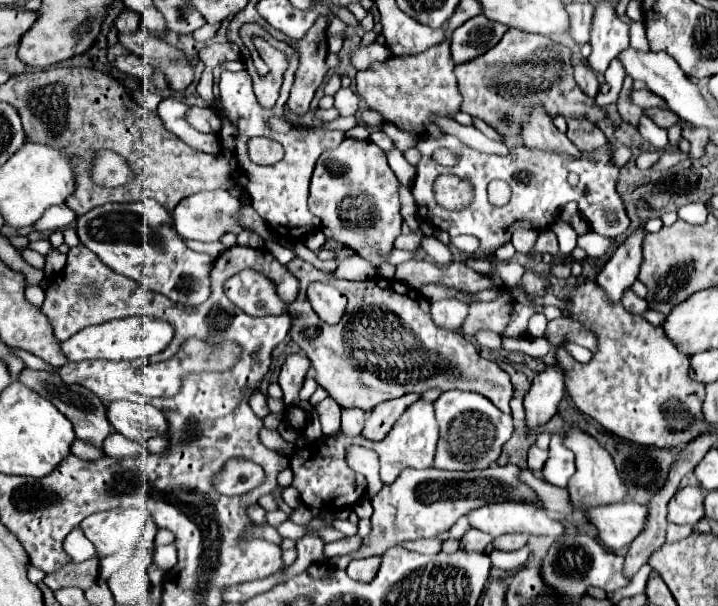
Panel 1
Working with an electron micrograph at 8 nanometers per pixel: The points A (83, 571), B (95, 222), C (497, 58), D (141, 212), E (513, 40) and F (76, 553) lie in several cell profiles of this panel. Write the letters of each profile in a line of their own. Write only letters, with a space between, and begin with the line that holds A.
A
B D
C E
F

